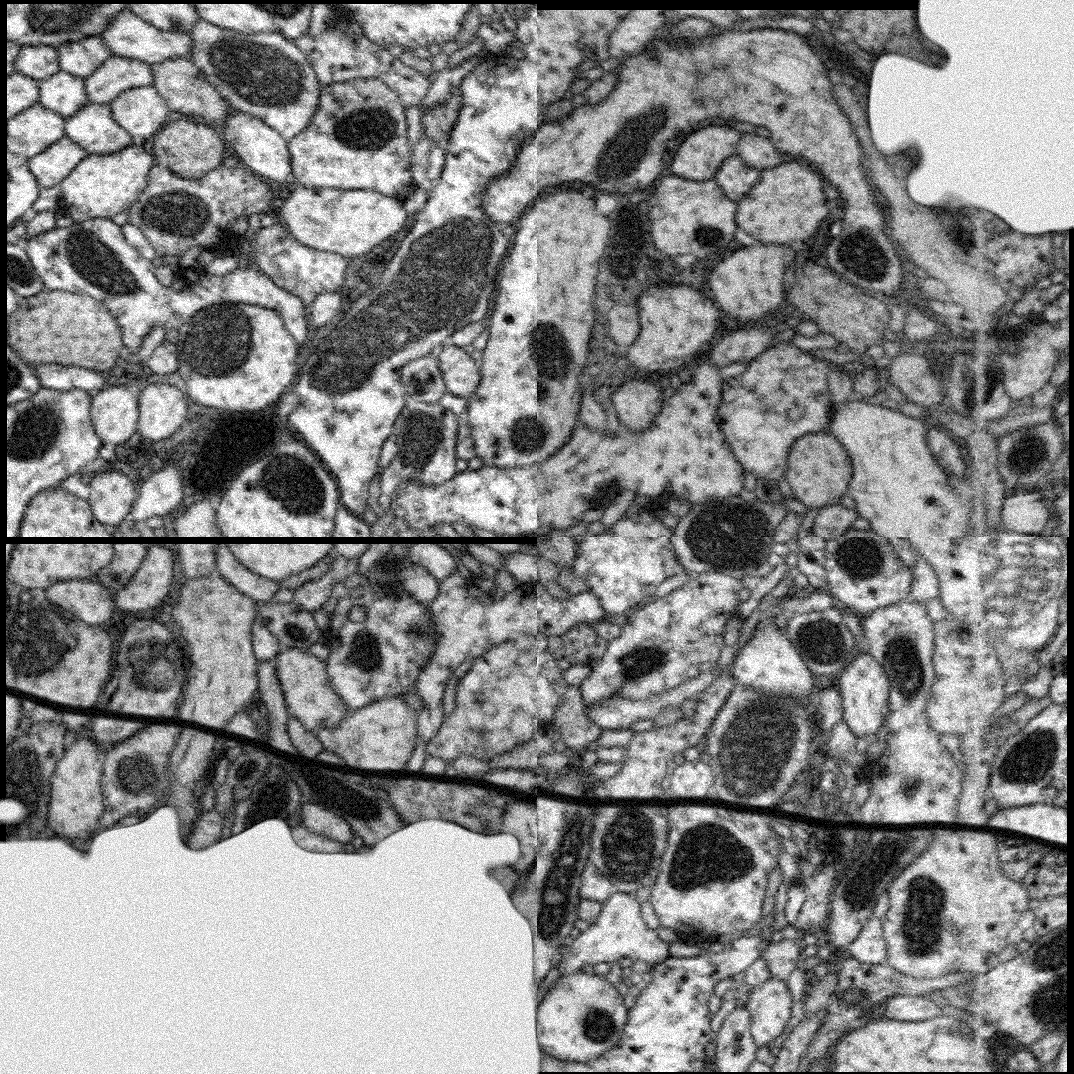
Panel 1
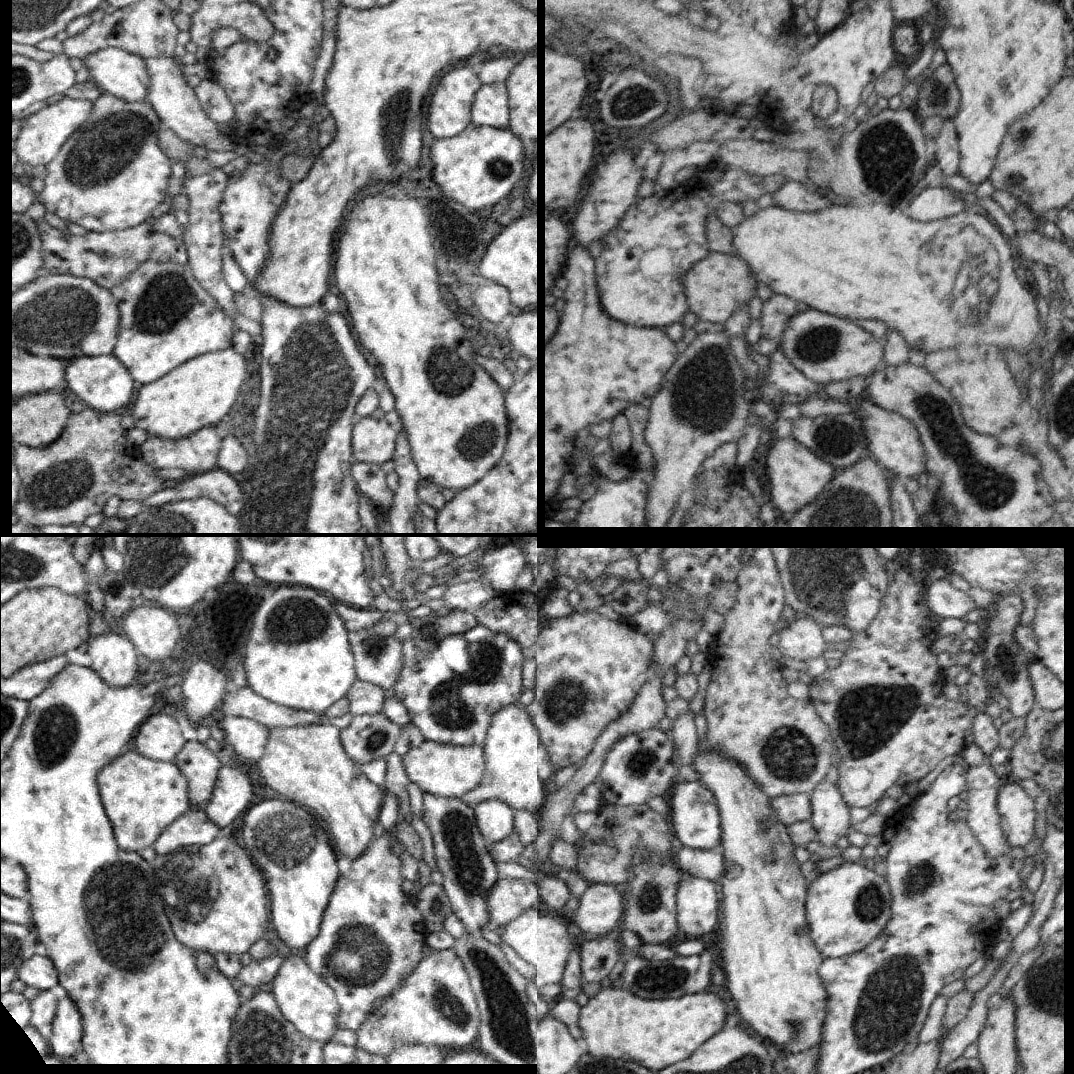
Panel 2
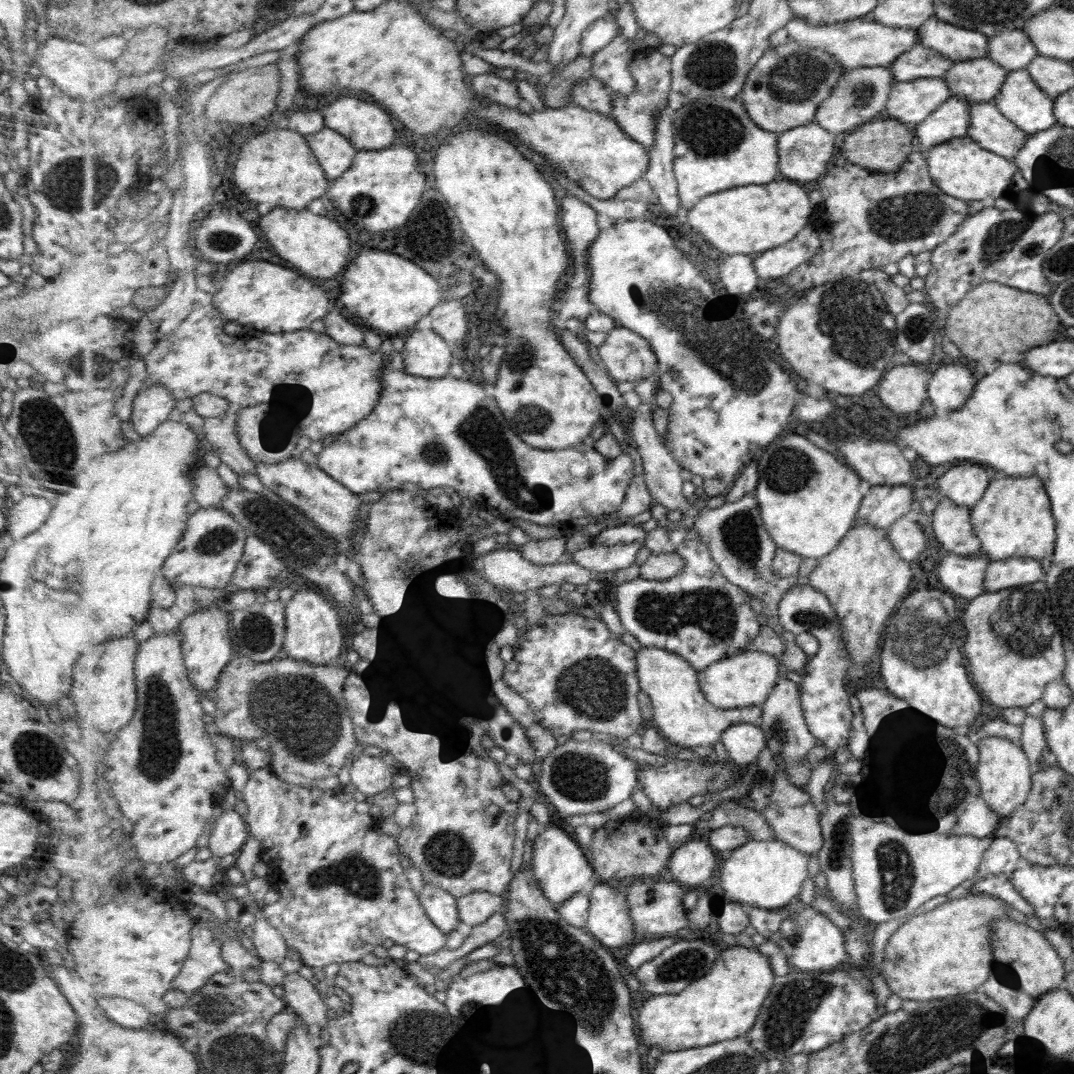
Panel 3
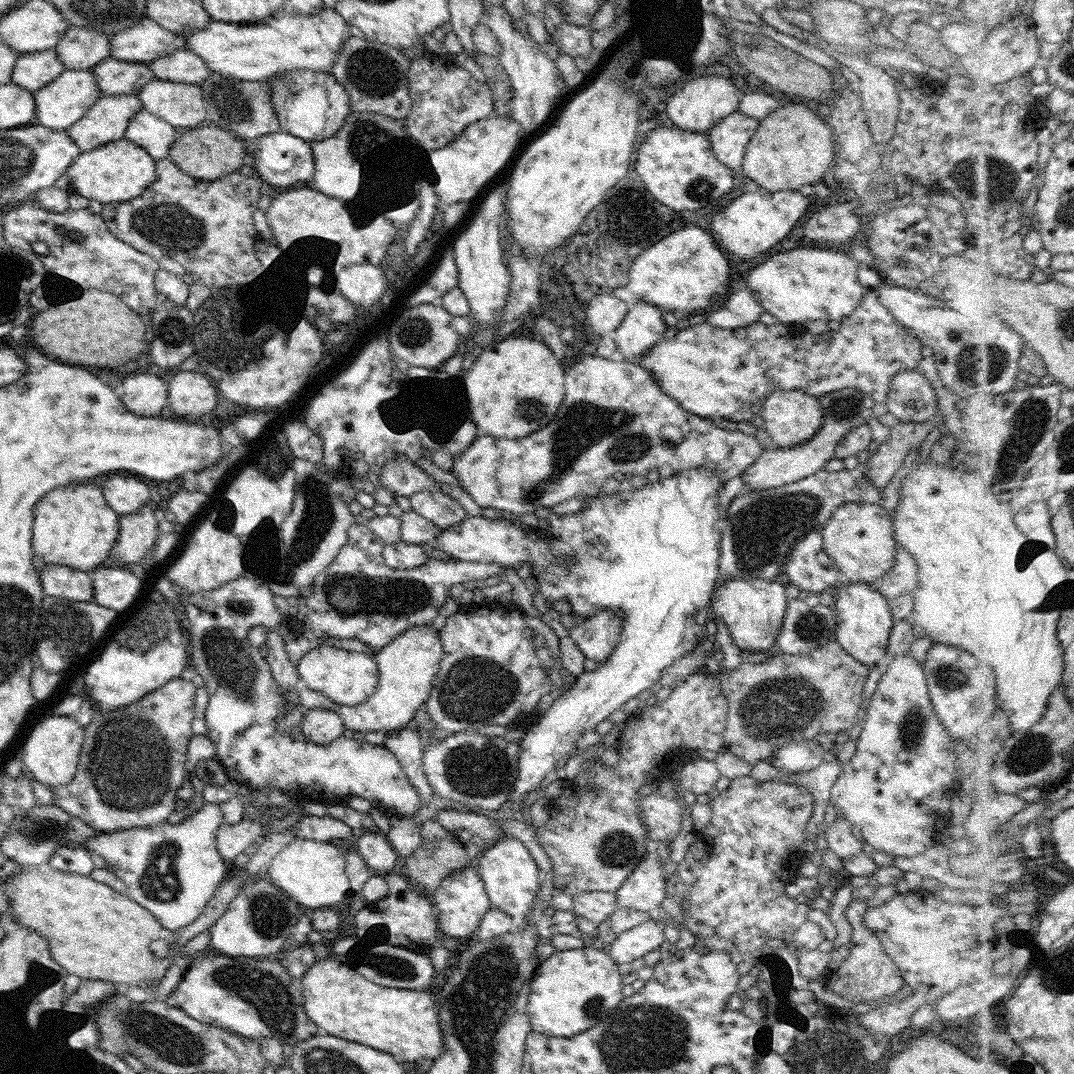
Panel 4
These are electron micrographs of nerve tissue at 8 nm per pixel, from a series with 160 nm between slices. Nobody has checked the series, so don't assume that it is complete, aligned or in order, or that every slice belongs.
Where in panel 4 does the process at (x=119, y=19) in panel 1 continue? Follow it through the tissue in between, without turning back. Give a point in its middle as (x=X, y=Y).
(x=251, y=52)

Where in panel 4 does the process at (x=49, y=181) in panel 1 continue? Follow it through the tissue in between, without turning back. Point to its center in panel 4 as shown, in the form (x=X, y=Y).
(x=106, y=121)

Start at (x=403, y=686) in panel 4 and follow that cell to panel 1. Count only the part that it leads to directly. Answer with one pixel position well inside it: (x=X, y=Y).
(x=376, y=743)

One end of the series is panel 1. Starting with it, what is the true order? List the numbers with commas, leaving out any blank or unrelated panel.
1, 2, 3, 4

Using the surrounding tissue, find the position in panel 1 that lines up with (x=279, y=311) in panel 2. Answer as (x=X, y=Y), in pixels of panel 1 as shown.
(x=455, y=205)

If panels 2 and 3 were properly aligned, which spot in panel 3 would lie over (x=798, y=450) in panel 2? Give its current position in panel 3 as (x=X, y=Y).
(x=286, y=624)

